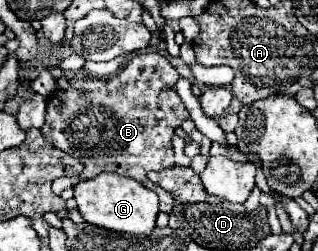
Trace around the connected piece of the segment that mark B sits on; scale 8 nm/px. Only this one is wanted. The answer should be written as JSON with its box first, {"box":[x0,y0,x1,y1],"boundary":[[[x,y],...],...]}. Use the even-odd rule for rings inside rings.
{"box":[41,52,189,212],"boundary":[[[155,52],[133,56],[121,74],[109,78],[89,78],[79,72],[71,80],[69,90],[59,90],[49,96],[47,120],[41,134],[55,148],[75,158],[83,158],[85,170],[81,180],[95,178],[101,172],[115,172],[133,178],[157,192],[161,212],[171,212],[171,194],[153,184],[147,178],[147,172],[175,164],[171,140],[175,128],[189,118],[185,104],[175,92],[177,78],[179,74],[167,58]],[[79,90],[87,90],[89,94],[81,96]]]}

